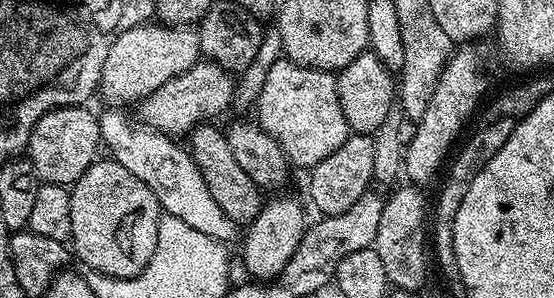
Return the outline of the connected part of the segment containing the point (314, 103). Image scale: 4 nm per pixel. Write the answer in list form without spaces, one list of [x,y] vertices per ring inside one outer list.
[[[280,58],[273,62],[273,66],[269,66],[269,75],[265,78],[265,86],[261,86],[261,94],[257,101],[257,122],[281,145],[288,161],[294,167],[296,164],[304,170],[314,168],[317,162],[329,158],[329,154],[333,154],[333,150],[337,150],[337,146],[341,146],[347,140],[349,129],[345,122],[345,114],[341,114],[335,77],[336,73],[306,68],[286,58]]]

